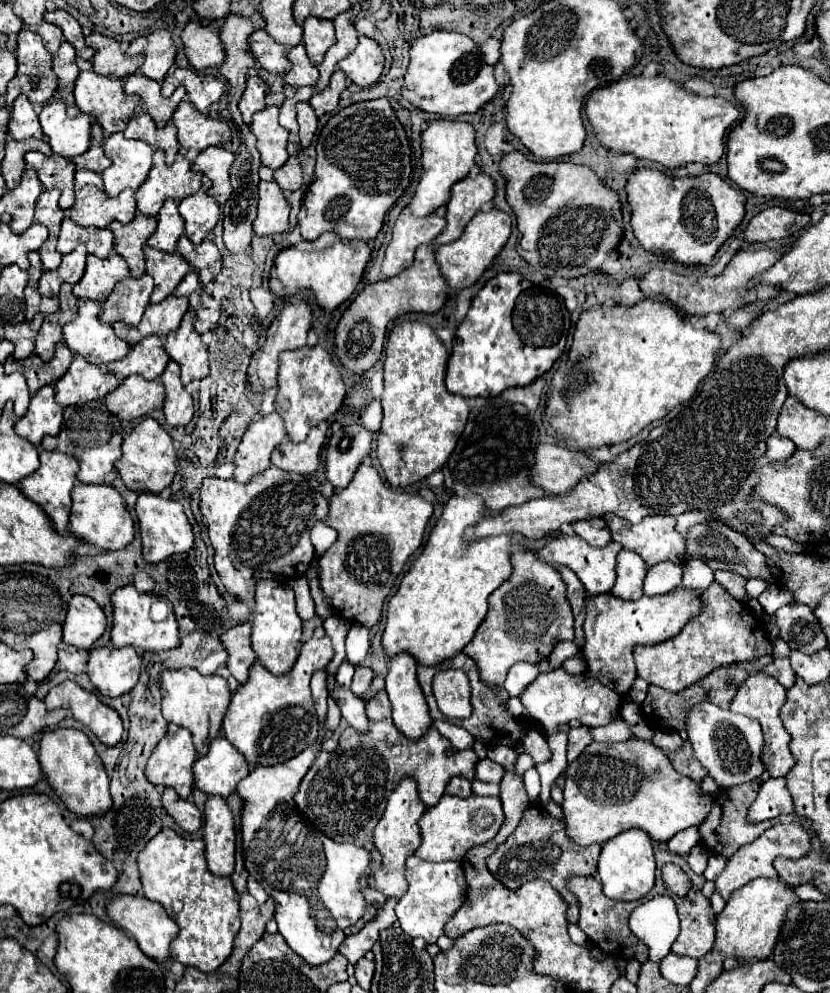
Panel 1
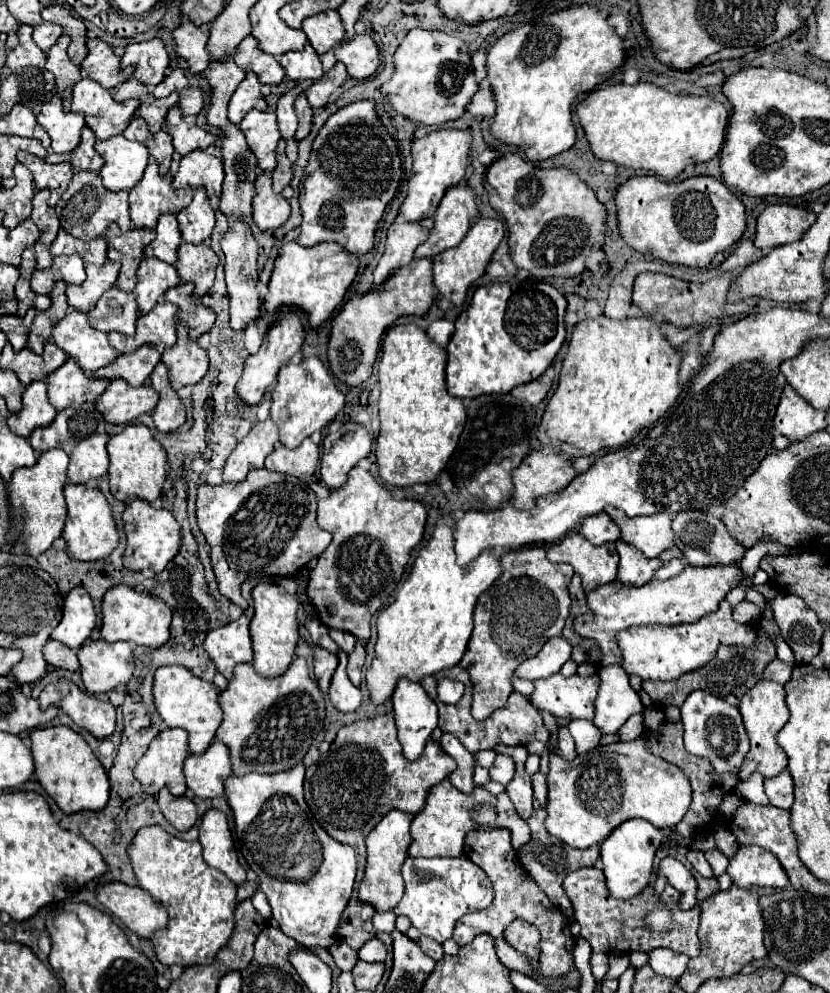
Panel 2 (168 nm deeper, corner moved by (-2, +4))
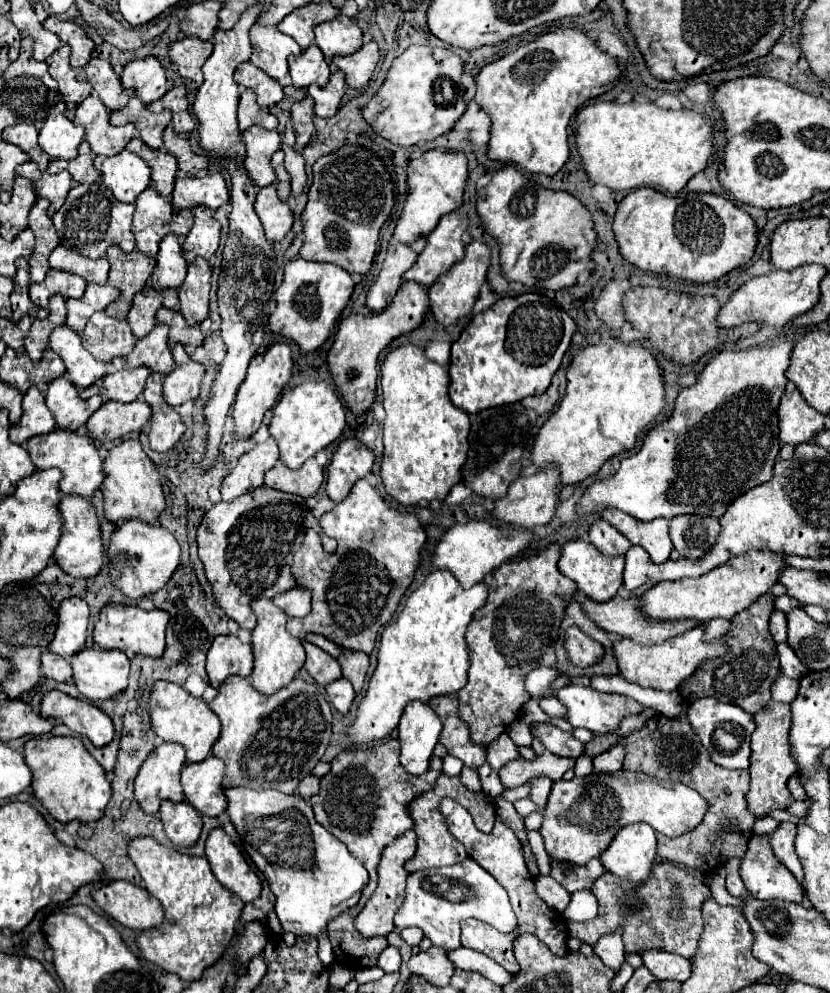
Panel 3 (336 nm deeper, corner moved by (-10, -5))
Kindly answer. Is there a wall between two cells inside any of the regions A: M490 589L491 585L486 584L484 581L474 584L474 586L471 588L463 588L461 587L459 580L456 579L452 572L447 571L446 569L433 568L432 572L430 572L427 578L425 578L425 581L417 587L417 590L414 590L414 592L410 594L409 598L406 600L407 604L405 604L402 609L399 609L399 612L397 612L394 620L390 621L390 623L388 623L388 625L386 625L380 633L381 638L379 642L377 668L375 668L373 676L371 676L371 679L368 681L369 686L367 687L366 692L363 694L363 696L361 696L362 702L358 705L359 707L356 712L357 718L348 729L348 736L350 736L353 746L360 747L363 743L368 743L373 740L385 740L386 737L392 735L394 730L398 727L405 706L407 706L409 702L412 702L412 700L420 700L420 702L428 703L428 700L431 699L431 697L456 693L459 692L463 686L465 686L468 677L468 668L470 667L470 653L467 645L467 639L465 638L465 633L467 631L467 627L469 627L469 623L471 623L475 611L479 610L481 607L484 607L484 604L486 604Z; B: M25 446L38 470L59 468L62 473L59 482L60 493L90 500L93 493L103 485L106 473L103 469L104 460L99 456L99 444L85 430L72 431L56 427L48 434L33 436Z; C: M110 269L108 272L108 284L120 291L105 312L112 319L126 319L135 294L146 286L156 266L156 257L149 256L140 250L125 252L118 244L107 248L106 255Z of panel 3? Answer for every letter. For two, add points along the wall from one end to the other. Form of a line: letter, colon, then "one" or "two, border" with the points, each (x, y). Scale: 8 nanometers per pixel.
A: one
B: one
C: one

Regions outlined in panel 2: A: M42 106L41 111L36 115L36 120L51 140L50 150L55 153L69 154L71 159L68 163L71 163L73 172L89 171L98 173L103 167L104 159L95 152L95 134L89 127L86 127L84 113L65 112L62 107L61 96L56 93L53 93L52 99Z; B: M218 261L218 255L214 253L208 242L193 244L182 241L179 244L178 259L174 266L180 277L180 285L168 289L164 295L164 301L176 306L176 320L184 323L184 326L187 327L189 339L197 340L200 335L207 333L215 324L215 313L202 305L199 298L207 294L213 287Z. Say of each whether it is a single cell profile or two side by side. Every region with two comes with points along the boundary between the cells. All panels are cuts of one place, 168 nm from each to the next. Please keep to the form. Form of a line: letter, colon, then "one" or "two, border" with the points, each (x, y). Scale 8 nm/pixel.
A: two, border (85, 127), (80, 132), (78, 144), (67, 153)
B: two, border (180, 283), (188, 282), (193, 287), (192, 294), (198, 299)

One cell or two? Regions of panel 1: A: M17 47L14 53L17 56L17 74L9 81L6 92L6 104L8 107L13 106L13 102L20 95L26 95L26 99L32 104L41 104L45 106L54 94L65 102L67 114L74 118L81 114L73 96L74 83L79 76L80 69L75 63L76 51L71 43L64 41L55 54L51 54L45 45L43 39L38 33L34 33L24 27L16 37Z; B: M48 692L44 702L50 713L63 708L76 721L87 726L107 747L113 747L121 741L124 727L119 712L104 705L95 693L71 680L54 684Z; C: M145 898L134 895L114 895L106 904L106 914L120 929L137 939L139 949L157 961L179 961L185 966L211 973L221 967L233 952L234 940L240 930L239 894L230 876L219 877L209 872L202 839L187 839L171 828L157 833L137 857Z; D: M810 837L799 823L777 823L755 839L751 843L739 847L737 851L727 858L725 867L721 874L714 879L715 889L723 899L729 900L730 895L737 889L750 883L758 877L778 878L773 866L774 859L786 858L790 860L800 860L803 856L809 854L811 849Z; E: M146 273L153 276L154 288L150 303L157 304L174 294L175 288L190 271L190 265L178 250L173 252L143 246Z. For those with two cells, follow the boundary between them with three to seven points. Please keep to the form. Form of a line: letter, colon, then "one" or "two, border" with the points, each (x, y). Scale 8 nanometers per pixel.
A: two, border (53, 54), (51, 67), (58, 79), (55, 89), (56, 93)
B: one
C: two, border (145, 898), (158, 902), (178, 927), (178, 932), (170, 943), (170, 957)
D: one
E: one

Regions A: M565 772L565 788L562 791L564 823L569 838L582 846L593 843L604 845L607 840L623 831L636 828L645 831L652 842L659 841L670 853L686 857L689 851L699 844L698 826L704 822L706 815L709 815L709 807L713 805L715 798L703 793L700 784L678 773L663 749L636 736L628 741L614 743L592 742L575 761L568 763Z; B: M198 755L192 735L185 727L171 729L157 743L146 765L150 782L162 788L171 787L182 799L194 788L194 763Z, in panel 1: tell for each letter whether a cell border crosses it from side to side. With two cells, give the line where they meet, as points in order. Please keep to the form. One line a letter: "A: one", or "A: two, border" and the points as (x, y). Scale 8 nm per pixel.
A: two, border (697, 826), (689, 826), (685, 830), (681, 830), (663, 845)
B: one

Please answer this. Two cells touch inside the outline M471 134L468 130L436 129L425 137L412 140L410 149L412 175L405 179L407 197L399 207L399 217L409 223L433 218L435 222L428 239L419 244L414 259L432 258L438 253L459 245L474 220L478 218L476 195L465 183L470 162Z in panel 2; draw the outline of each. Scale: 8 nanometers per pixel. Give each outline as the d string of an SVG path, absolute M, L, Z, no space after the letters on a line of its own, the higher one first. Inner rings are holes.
M436 129L425 137L412 140L410 149L412 175L405 179L407 197L399 207L399 217L409 223L434 217L445 192L465 183L467 165L470 162L471 134L468 130Z
M466 183L449 188L439 203L434 217L432 217L435 225L431 228L428 239L419 244L415 250L414 259L432 258L438 253L459 245L478 217L476 195L473 189L469 188Z

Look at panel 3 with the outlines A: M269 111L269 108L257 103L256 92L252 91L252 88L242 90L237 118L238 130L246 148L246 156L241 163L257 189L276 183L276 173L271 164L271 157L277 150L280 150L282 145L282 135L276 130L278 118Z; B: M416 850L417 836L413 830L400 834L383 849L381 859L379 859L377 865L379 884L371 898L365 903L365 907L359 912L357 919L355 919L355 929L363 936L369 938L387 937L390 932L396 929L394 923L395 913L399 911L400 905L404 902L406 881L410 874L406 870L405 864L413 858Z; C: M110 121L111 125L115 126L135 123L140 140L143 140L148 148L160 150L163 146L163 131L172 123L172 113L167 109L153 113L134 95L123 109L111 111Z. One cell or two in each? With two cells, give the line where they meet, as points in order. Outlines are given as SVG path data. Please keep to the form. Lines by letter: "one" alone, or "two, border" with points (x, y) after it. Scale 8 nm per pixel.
A: two, border (275, 129), (269, 129), (260, 124), (253, 124), (240, 133)
B: one
C: one

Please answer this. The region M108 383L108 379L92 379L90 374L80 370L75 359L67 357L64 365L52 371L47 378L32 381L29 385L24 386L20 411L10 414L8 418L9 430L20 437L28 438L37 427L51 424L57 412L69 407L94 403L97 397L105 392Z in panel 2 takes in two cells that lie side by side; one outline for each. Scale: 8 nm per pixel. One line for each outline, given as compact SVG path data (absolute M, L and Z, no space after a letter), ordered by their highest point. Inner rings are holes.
M67 357L64 365L52 371L44 382L47 384L49 403L59 412L94 403L105 392L109 380L92 379L90 374L80 370L75 359Z
M36 380L24 386L20 411L10 414L7 425L11 432L28 438L37 427L51 424L55 416L57 409L49 403L46 382Z

